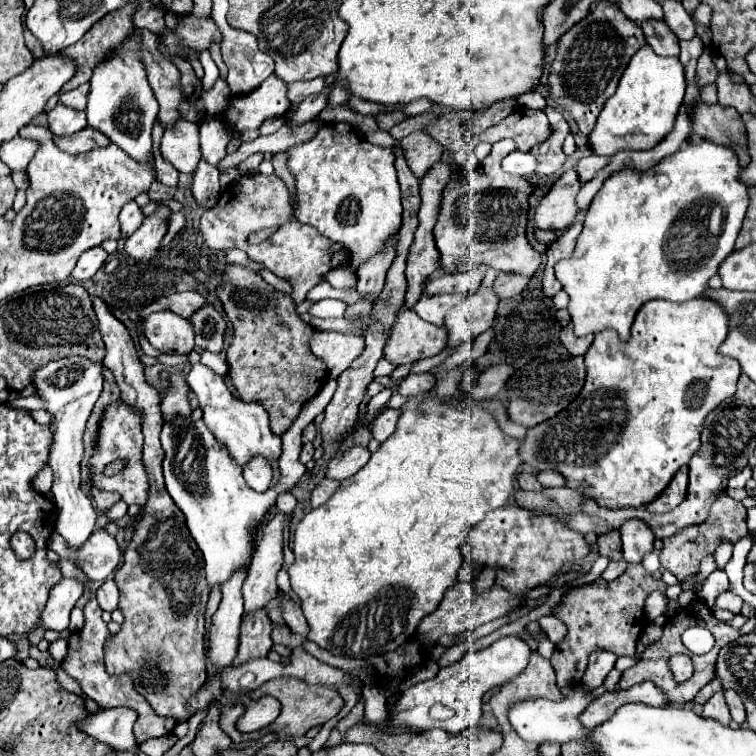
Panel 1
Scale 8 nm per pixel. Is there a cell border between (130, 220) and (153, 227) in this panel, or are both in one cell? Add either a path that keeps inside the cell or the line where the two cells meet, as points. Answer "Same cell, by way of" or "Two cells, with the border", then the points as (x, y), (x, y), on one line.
Two cells, with the border (126, 239), (129, 238), (134, 232), (136, 232), (136, 230), (140, 226), (142, 226), (145, 217)

